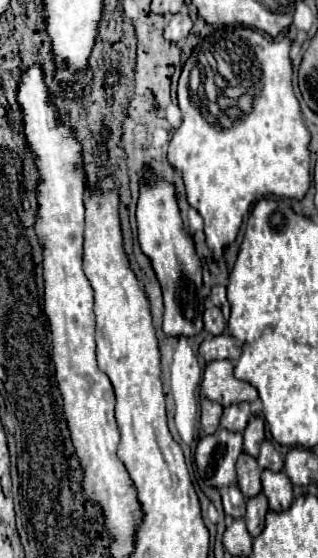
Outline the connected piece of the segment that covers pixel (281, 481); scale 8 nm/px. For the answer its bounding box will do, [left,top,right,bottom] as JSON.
[261,469,293,511]

